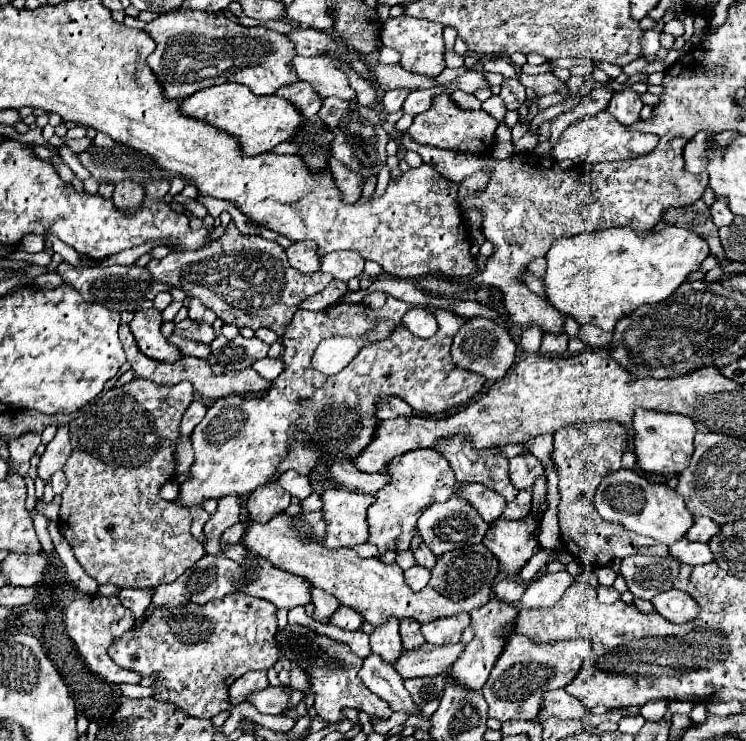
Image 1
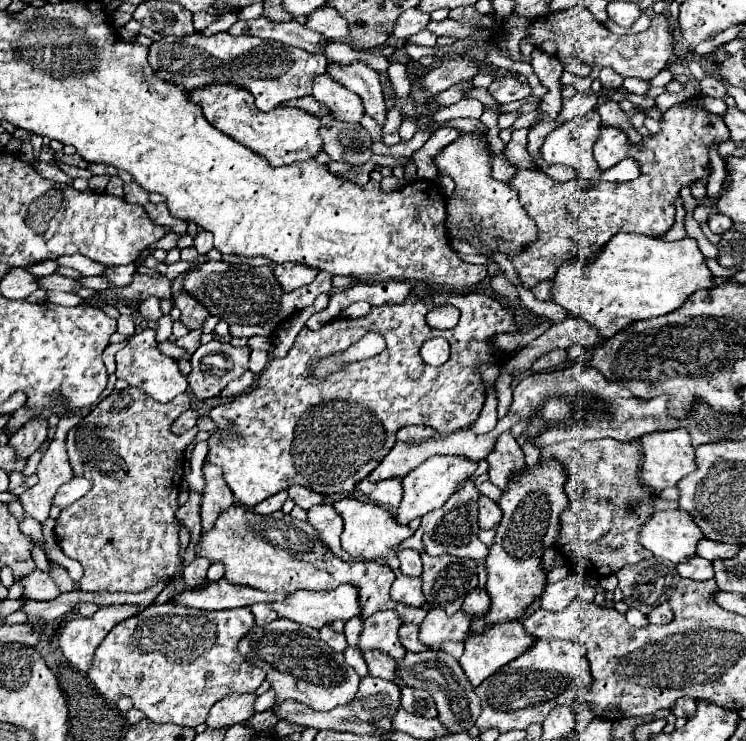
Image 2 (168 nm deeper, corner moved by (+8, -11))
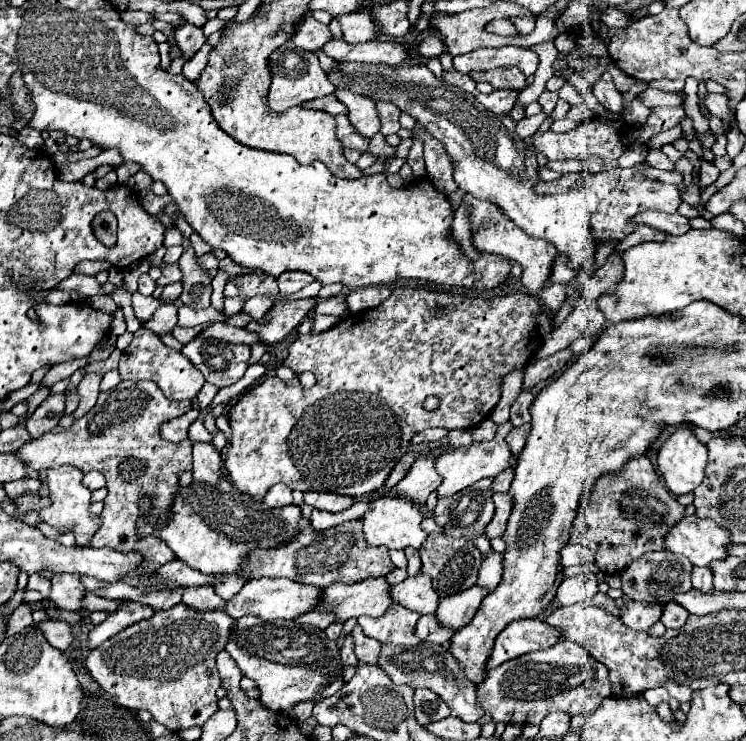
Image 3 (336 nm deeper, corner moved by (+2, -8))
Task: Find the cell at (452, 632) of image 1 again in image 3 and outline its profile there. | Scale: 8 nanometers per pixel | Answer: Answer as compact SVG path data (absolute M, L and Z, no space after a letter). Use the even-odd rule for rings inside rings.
M473 585L471 589L465 589L461 593L441 599L439 607L435 611L439 625L443 625L447 629L461 629L461 627L469 625L487 593L489 593L487 589Z

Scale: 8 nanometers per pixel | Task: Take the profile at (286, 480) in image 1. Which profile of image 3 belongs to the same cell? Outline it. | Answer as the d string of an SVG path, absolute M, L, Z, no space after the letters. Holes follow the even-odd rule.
M309 491L309 493L305 493L305 503L315 507L315 509L321 509L321 511L337 513L337 511L343 511L343 509L351 507L355 503L355 499L353 497L345 497L345 495L335 495L335 493Z

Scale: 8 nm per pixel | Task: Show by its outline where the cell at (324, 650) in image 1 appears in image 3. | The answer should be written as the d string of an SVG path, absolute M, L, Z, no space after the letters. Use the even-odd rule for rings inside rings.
M245 615L237 619L231 639L225 647L233 661L239 665L245 677L253 679L259 685L261 691L261 703L279 713L291 713L293 707L301 701L315 701L337 677L343 675L343 665L341 665L341 653L337 647L337 641L327 639L323 629L311 627L311 625L301 625L297 621L261 621L255 615Z

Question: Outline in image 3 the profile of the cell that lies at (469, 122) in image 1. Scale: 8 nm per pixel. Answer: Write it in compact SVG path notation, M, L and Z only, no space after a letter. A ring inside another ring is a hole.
M465 193L463 195L463 203L469 207L469 223L471 223L471 243L473 247L477 247L479 251L485 253L495 253L501 257L507 257L513 263L519 263L523 269L523 285L527 287L527 291L531 295L537 295L535 291L539 291L551 271L553 259L557 255L555 245L549 245L549 241L541 241L535 237L527 237L523 233L523 229L519 229L517 225L513 225L513 221L507 221L505 213L501 213L501 209L497 209L497 205L493 205L491 201L481 201L481 199L473 199L473 195Z

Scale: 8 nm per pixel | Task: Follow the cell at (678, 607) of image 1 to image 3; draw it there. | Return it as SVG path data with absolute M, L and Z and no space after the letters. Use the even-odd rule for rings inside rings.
M669 601L665 607L663 607L663 615L661 615L661 623L665 627L671 627L671 629L679 629L685 625L689 613L687 609L683 609L683 605L677 605L675 601Z

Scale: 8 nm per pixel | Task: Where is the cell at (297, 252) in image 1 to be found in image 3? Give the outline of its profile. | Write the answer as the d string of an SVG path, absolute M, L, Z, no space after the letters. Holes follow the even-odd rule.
M285 271L277 277L277 285L283 295L293 295L299 289L303 289L307 283L313 283L313 281L315 281L315 277L305 271Z

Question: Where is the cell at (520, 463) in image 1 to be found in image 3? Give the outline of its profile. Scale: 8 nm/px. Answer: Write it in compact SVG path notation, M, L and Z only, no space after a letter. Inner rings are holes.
M527 423L527 425L521 425L521 427L513 427L511 433L507 435L507 445L509 445L511 453L513 453L513 459L517 459L519 451L523 449L525 439L527 439L527 435L529 435L529 427L531 427L529 423Z

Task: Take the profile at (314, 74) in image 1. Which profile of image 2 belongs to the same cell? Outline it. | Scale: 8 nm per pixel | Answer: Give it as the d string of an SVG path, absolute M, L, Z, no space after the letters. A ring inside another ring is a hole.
M329 74L315 78L313 98L323 102L331 114L341 122L359 122L365 114L361 98L347 90L343 84L335 82Z

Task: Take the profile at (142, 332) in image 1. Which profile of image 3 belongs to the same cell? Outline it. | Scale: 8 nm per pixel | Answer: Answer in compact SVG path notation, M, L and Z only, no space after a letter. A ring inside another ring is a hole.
M141 327L139 331L135 331L133 341L121 353L119 373L121 373L121 379L129 379L129 381L139 381L139 379L151 379L151 381L155 381L159 385L159 389L165 393L165 397L171 399L171 401L195 399L197 393L199 393L199 389L201 389L201 385L205 383L203 375L187 361L185 355L181 355L179 351L163 345L161 339L159 339L159 335L151 333L145 327Z

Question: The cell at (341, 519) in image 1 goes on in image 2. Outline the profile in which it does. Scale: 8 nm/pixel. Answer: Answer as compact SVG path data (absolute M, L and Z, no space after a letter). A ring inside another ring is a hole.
M345 498L345 500L335 502L335 510L341 514L341 518L345 522L345 528L343 528L343 534L341 534L343 550L347 550L351 556L357 556L357 558L363 558L363 560L375 560L377 556L385 556L391 570L399 568L395 548L405 538L413 536L413 530L409 526L399 524L387 508L373 504L373 502L361 502L361 500L355 500L355 498Z

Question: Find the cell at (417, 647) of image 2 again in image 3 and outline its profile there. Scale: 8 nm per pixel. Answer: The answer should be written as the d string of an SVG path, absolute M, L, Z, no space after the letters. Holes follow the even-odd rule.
M421 615L417 625L415 625L415 635L421 639L421 641L427 641L427 643L445 643L453 637L453 629L443 629L437 619L433 615Z

